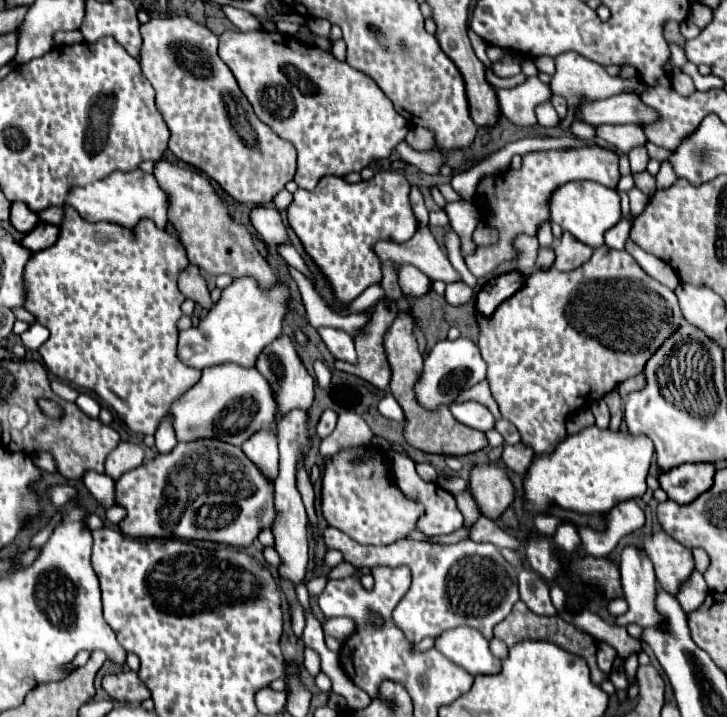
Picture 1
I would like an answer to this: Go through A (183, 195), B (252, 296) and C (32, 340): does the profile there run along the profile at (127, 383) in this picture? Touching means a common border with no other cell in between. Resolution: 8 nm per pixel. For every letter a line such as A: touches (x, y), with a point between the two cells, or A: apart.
A: touches (184, 249)
B: touches (181, 360)
C: touches (47, 330)

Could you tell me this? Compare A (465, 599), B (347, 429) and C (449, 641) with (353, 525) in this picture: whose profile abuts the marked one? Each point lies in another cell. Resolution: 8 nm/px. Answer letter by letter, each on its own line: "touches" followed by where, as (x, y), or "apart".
A: touches (360, 542)
B: touches (352, 449)
C: apart

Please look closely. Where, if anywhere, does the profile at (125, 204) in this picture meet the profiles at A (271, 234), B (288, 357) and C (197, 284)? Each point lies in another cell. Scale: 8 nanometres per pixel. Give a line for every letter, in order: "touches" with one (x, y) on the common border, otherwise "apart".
A: apart
B: apart
C: apart

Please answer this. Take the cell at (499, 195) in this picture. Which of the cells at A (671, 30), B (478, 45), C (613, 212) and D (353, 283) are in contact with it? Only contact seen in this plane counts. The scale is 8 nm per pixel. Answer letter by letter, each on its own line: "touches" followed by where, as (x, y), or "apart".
A: apart
B: apart
C: touches (571, 181)
D: apart

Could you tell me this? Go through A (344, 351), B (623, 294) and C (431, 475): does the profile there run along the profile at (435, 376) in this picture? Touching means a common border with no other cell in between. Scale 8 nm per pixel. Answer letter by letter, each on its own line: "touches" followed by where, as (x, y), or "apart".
A: apart
B: touches (483, 360)
C: apart

